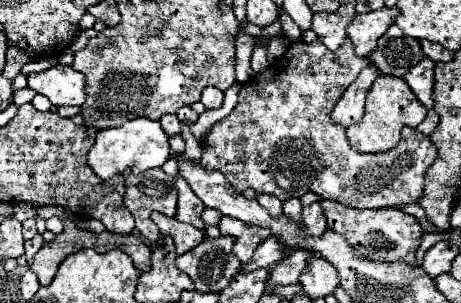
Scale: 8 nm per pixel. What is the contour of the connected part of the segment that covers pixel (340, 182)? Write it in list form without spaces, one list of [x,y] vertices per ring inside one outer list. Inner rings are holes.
[[[349,38],[337,52],[327,50],[319,40],[313,44],[295,40],[287,48],[285,56],[271,64],[265,72],[253,74],[245,84],[241,84],[239,100],[233,112],[219,120],[209,136],[201,142],[203,154],[201,164],[209,170],[219,170],[237,194],[253,188],[257,194],[273,194],[281,202],[305,192],[315,192],[319,198],[331,198],[343,202],[351,208],[387,208],[417,202],[423,188],[425,170],[437,160],[437,148],[431,136],[421,134],[417,128],[405,126],[401,130],[401,142],[397,148],[383,153],[361,154],[351,150],[345,128],[329,122],[329,112],[341,98],[343,90],[359,76],[359,72],[369,64],[369,58],[357,58],[353,54],[353,42]]]

